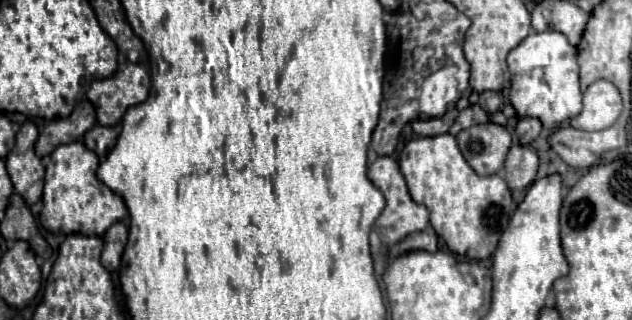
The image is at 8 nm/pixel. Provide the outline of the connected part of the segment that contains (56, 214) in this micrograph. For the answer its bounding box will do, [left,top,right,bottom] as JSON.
[41,141,127,237]

